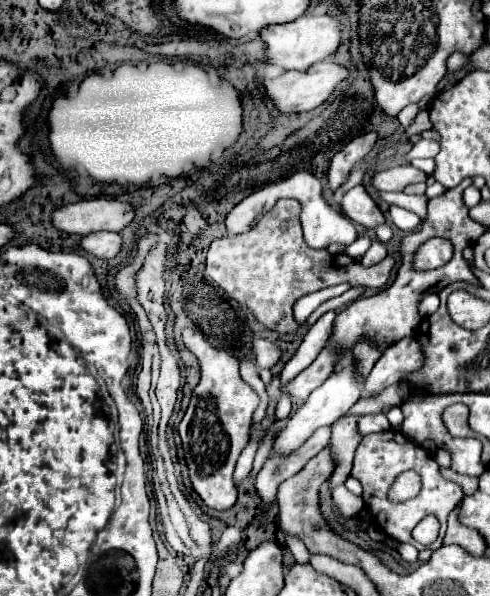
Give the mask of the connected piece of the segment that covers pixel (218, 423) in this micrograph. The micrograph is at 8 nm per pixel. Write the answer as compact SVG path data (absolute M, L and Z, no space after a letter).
M184 328L182 340L200 364L200 382L192 390L188 410L178 426L184 460L188 464L192 488L202 502L212 510L228 510L236 502L232 472L240 452L248 444L248 432L254 412L260 406L260 396L240 378L236 356L228 350L212 346L194 328Z

